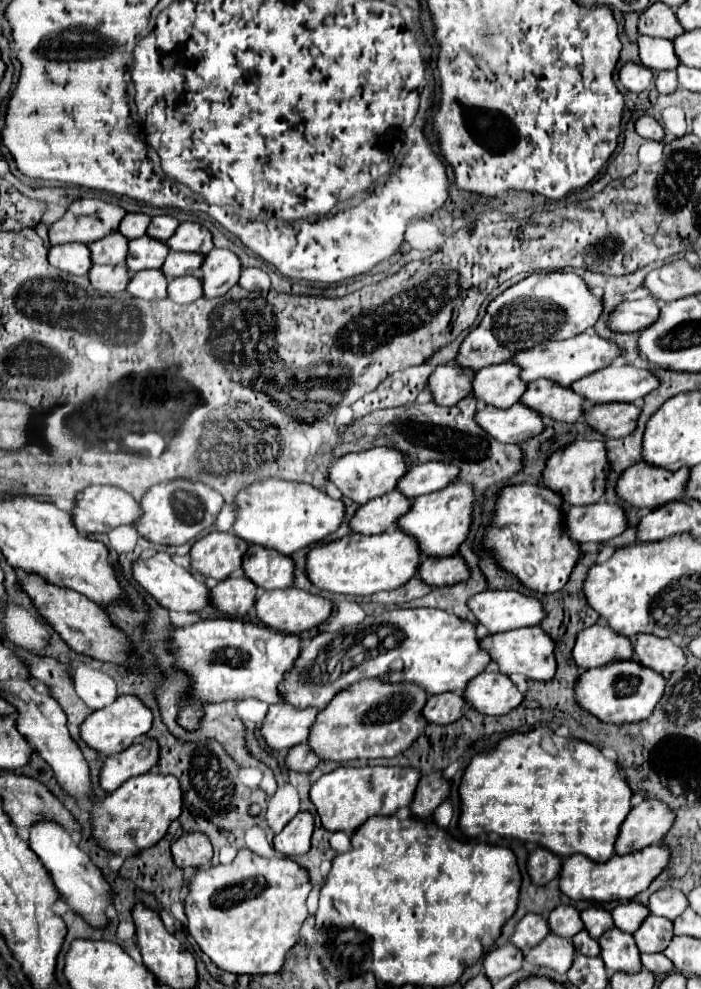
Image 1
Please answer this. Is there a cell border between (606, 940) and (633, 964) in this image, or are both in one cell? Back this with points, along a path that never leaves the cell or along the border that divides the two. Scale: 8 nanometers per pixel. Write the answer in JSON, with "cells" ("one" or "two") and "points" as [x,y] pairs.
{"cells":"one","points":[[615,960]]}

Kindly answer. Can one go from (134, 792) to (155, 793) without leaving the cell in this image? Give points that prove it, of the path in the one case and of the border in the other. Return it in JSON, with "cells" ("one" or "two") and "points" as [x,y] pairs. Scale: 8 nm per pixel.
{"cells":"one","points":[[139,795]]}

